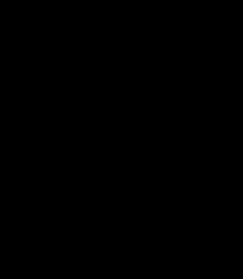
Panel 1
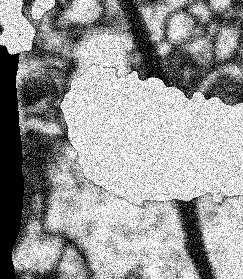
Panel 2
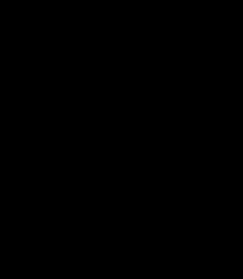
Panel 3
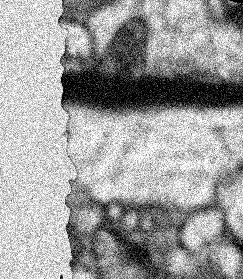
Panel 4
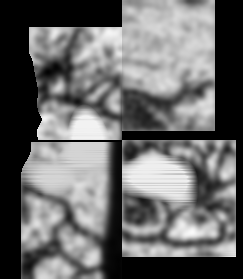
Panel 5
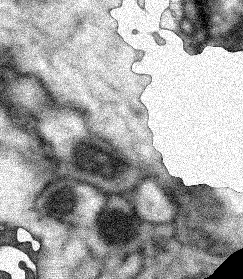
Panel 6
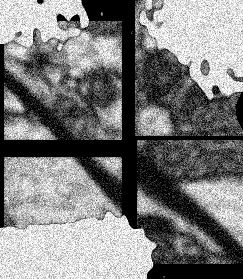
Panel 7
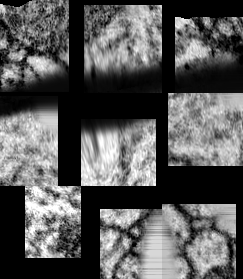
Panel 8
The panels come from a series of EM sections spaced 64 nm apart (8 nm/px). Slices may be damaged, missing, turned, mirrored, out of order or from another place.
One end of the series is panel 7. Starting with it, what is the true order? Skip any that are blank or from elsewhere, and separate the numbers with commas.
7, 2, 6, 5, 4, 8

